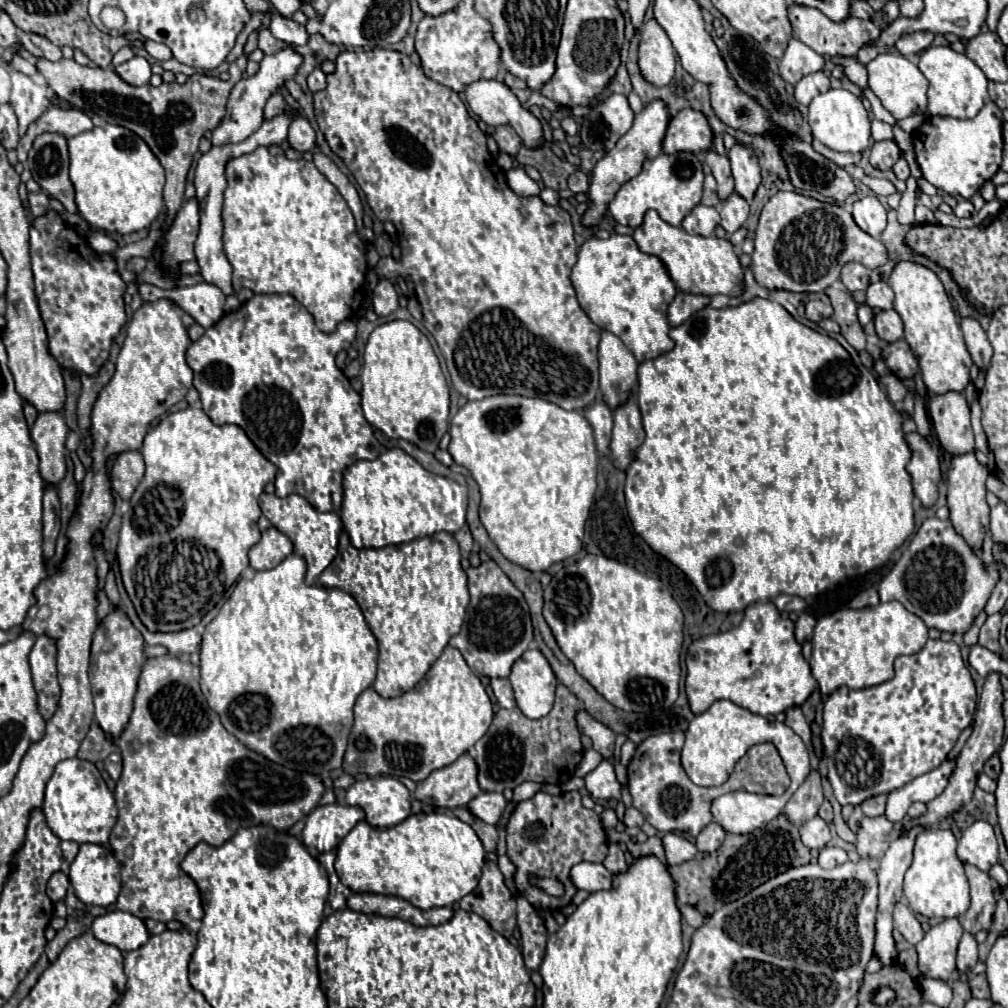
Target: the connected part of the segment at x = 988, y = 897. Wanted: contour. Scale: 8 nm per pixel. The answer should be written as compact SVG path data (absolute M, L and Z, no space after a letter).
M966 866L966 876L970 882L972 904L970 904L968 912L960 918L962 928L970 934L976 934L980 930L990 930L992 916L996 910L992 878L974 866Z

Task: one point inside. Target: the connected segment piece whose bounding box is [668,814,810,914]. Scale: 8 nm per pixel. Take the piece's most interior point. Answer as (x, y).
(743, 862)

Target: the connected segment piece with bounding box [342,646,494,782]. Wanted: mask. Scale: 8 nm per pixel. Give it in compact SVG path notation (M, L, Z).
M446 646L442 656L428 670L428 674L410 692L386 700L380 694L376 694L374 688L368 688L358 696L354 706L354 726L350 732L342 770L352 776L356 776L358 772L368 776L386 774L396 778L410 778L412 782L422 782L434 770L456 762L464 752L468 752L486 734L492 716L492 702L480 678L468 668L464 656L456 648Z

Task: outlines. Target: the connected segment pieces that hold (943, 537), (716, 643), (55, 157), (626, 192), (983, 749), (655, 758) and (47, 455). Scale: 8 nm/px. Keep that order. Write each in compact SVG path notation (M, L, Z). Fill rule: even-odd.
M936 516L922 522L920 530L902 552L900 560L880 582L880 602L898 600L908 612L924 620L928 628L950 634L966 634L976 616L984 610L996 582L1000 580L998 564L984 564L980 556L956 534L952 522Z
M770 600L748 606L744 610L744 620L736 628L694 640L686 654L686 668L686 694L694 714L702 714L716 700L730 700L758 716L776 716L790 706L800 706L816 686L810 666L802 658L800 644L794 640L794 622L784 620Z
M40 134L36 136L28 164L32 178L42 186L46 194L60 200L68 212L76 212L74 186L68 178L68 144L62 134Z
M688 152L660 154L654 160L646 160L642 166L642 172L636 178L628 180L616 192L616 196L608 204L608 212L618 224L630 226L630 228L640 226L648 210L656 210L660 218L666 220L668 224L680 226L682 220L690 214L690 210L700 202L702 182L704 182L704 172L698 156Z
M992 672L992 674L988 674L988 678L984 682L984 688L982 688L982 694L980 694L980 700L978 700L978 710L976 710L976 716L974 716L972 736L968 738L968 742L964 744L962 752L958 754L956 770L950 776L950 782L948 782L946 790L938 798L934 798L932 802L928 802L928 812L924 816L920 816L916 820L908 820L908 824L904 826L906 830L916 826L916 824L922 824L922 826L938 824L942 818L954 814L956 810L960 810L972 798L972 792L974 792L976 782L978 782L978 774L984 772L984 764L994 754L998 754L1000 746L1004 744L1004 712L1002 712L1002 702L1004 702L1004 690L1002 690L1002 684L1000 684L1000 674Z
M681 730L659 732L640 742L628 764L628 790L634 800L634 808L638 808L656 830L686 832L696 838L700 830L712 822L710 802L720 796L720 788L696 786L686 776L680 766L680 750L684 742L685 734Z
M40 412L30 434L40 456L40 474L44 482L58 484L66 472L64 440L68 428L62 412Z

